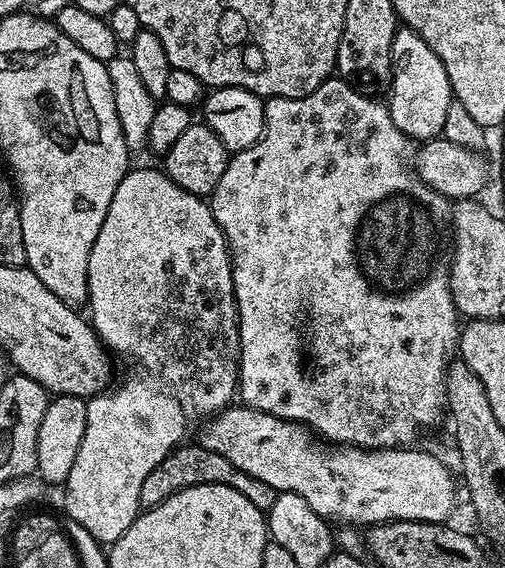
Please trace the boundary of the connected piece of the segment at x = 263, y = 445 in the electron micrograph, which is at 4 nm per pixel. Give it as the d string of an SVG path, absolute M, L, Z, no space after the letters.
M241 403L231 404L222 410L221 413L215 413L202 425L196 437L197 444L202 445L208 451L216 451L216 455L224 455L224 459L228 459L228 463L232 463L232 467L236 467L240 471L244 471L246 475L252 475L254 479L260 479L263 483L268 483L268 487L278 490L279 493L295 493L300 495L300 499L304 499L304 503L308 503L308 507L312 507L312 511L316 511L316 515L325 517L331 522L349 523L354 527L369 527L371 525L381 525L384 521L432 521L435 523L446 523L451 520L450 516L454 513L454 508L458 505L458 489L460 493L460 485L450 474L450 469L437 457L434 453L425 453L422 449L414 449L418 447L395 447L393 449L359 449L356 445L335 445L327 444L325 440L319 439L305 425L297 425L294 421L285 421L276 415L268 415L259 409L249 409L247 405Z

